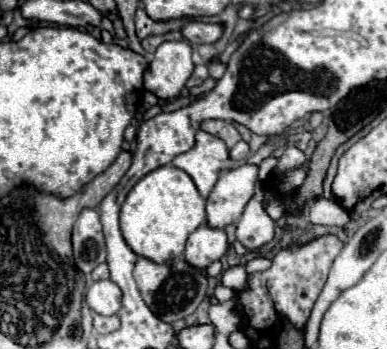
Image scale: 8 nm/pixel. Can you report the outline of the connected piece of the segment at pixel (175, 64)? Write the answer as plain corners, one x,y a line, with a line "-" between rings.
164,42
144,72
144,88
160,100
174,100
180,96
192,70
194,64
188,42

